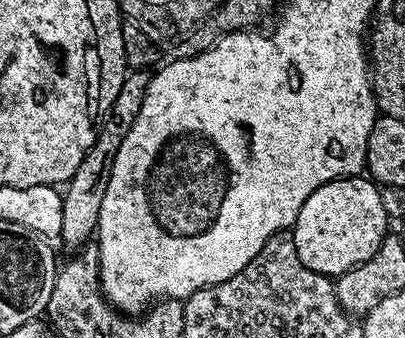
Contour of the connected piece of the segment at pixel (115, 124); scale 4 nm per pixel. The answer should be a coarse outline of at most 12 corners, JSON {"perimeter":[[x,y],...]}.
{"perimeter":[[149,74],[125,76],[78,171],[63,186],[59,240],[93,240],[122,139]]}

